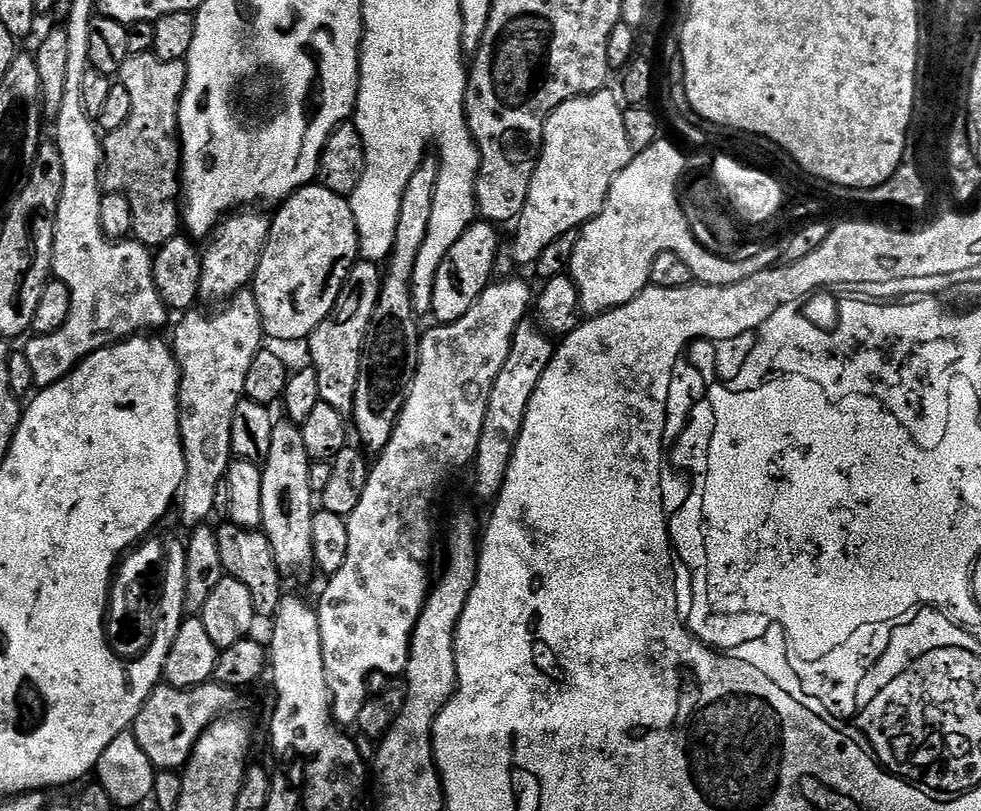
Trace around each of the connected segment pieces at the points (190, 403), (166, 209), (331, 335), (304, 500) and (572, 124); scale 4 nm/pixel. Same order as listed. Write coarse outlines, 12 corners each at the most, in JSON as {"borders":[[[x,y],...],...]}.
{"borders":[[[256,295],[170,335],[186,458],[180,516],[205,523],[230,422],[266,337]],[[129,55],[102,188],[155,250],[182,228],[183,60]],[[357,259],[306,341],[320,403],[351,417],[382,287]],[[277,419],[262,531],[284,574],[314,564],[312,465]],[[621,97],[548,115],[512,256],[602,210],[632,160]]]}

